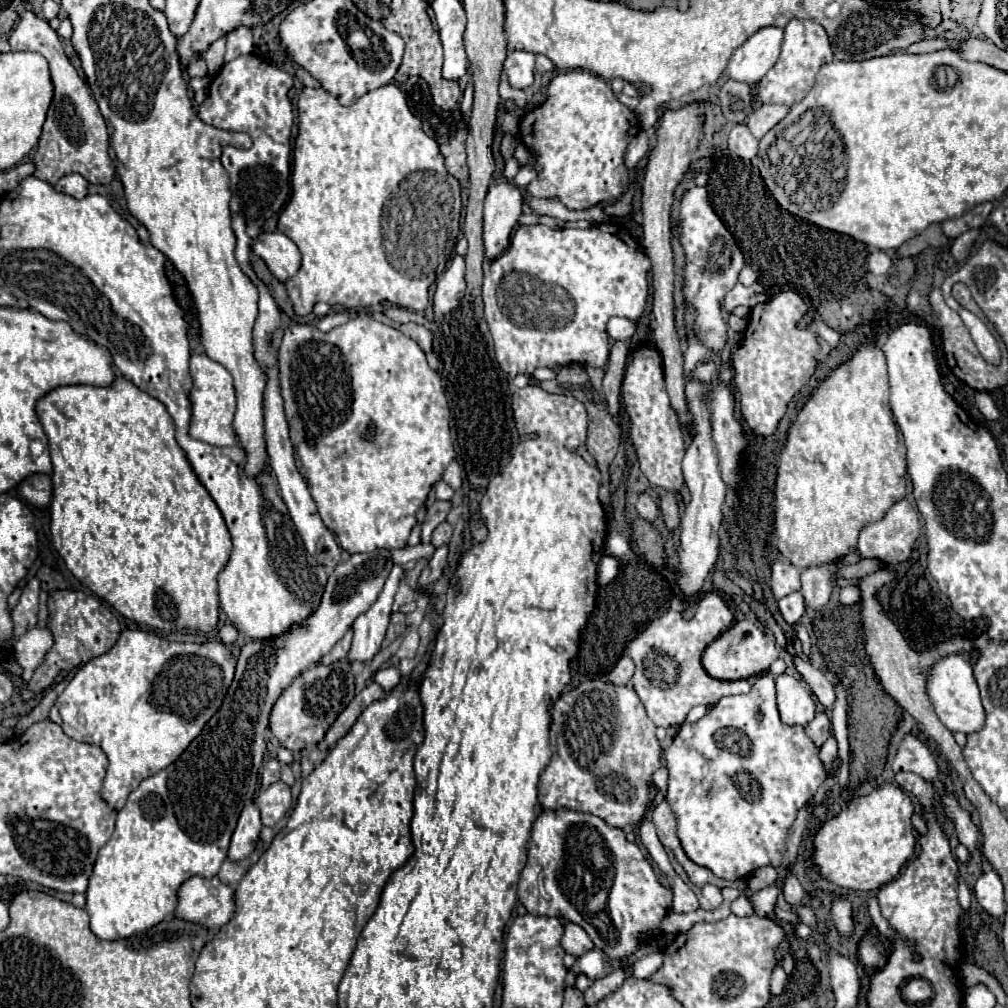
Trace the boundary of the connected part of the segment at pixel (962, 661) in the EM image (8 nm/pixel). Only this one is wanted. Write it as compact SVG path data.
M957 653L957 655L947 655L947 657L939 659L925 671L925 679L927 679L927 695L935 707L935 713L949 731L961 731L967 735L967 733L975 733L975 731L979 731L979 727L983 727L985 711L981 705L979 689L977 689L975 677L973 677L971 663L963 655Z

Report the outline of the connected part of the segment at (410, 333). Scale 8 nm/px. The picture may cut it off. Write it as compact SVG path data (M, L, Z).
M405 323L405 325L399 327L399 331L405 333L407 337L411 337L429 355L429 359L433 361L433 355L431 355L431 351L433 351L431 349L431 331L429 329L425 329L421 325L415 325L415 323Z

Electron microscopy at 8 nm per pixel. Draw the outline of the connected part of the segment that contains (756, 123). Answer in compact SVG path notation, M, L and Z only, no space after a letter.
M761 105L745 119L745 125L757 139L761 139L769 129L773 129L787 115L787 111L789 107L783 105Z

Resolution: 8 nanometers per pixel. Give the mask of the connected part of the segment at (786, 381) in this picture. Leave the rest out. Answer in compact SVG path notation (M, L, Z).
M793 291L779 293L771 301L759 303L751 309L745 341L733 353L733 385L739 397L741 415L759 435L773 435L777 431L789 403L815 373L815 355L819 351L817 337L797 325L807 309L807 303Z

